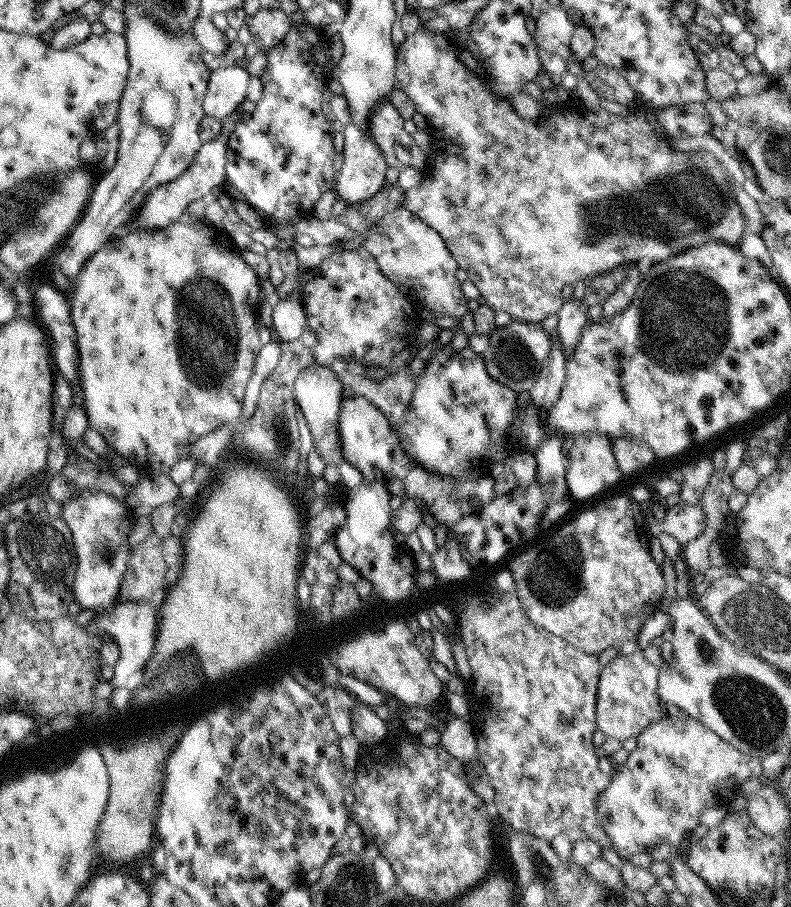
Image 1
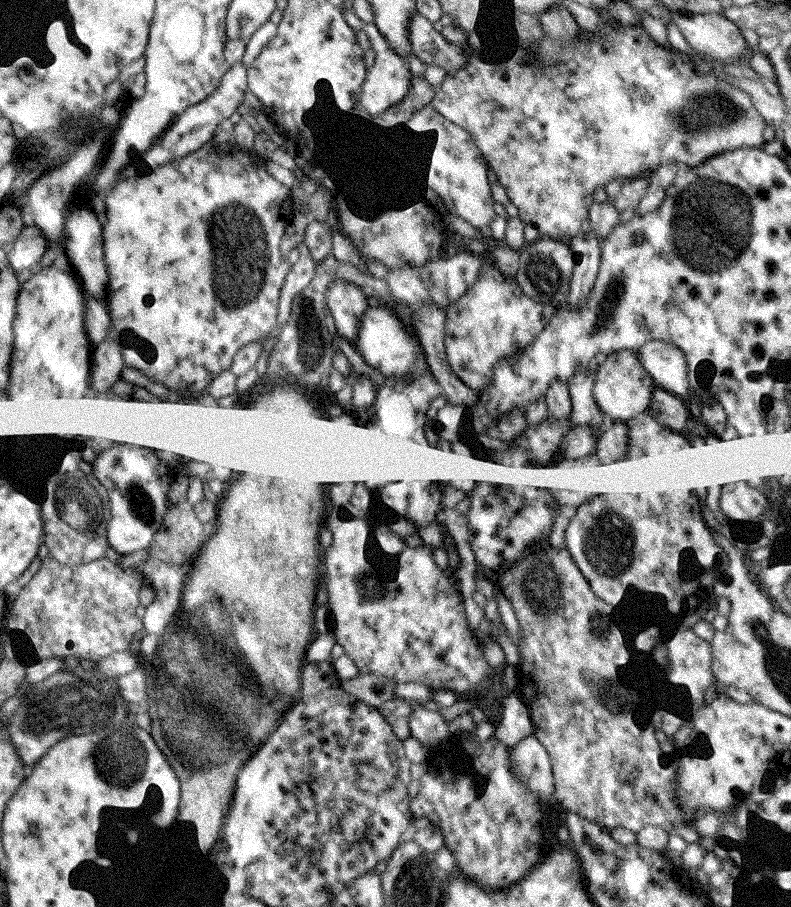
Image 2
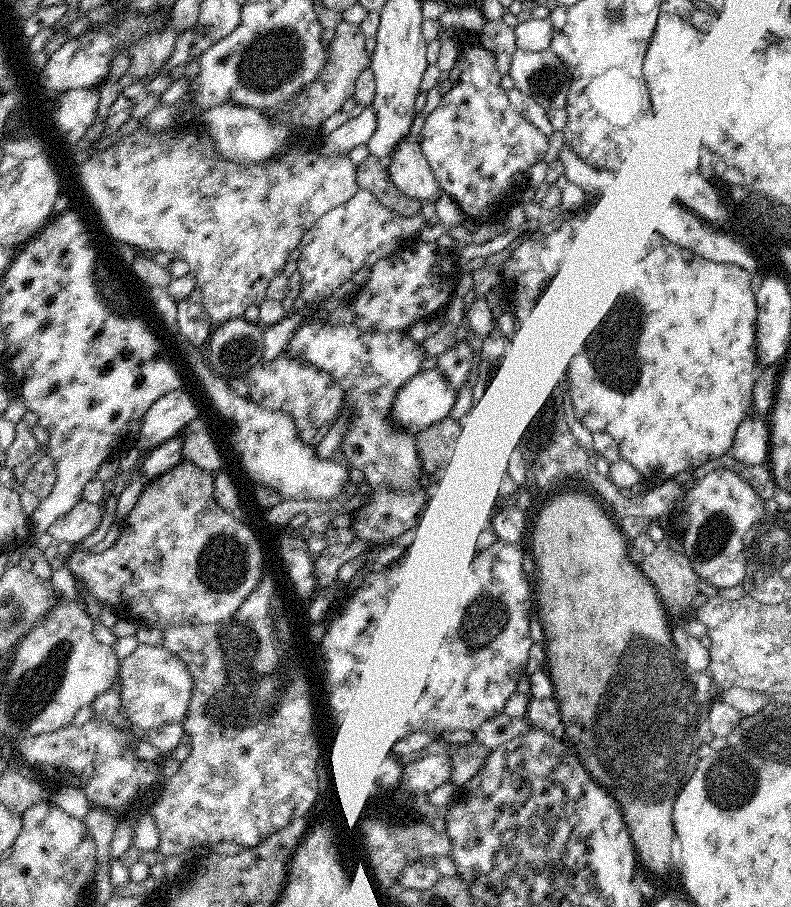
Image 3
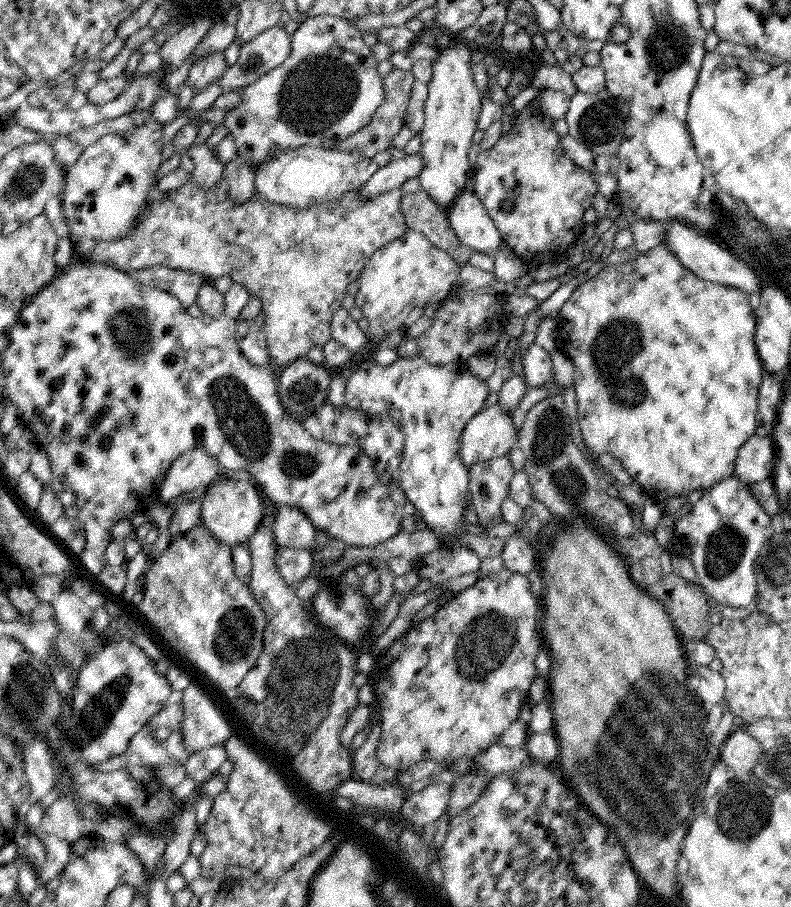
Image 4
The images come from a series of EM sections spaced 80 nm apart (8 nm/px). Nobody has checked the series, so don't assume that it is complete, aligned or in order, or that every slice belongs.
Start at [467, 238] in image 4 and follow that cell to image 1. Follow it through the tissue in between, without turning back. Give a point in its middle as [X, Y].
[365, 171]

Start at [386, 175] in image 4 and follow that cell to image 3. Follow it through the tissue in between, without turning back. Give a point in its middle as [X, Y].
[340, 142]

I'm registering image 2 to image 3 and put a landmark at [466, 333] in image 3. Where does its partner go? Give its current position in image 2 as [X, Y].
[328, 264]

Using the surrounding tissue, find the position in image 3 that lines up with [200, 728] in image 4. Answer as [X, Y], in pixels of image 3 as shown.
[152, 697]

